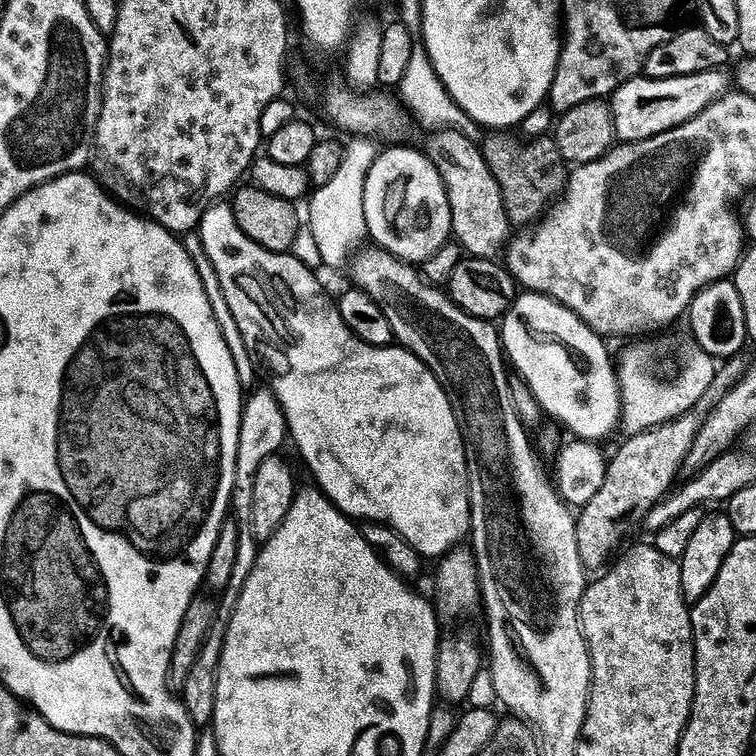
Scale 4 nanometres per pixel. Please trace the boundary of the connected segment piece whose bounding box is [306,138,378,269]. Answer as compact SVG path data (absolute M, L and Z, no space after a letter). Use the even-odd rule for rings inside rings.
M352 138L343 149L344 157L337 174L326 182L324 188L317 188L311 193L312 205L308 208L306 228L312 231L312 240L316 243L316 252L328 268L349 267L350 261L360 252L363 240L369 239L366 218L364 217L364 191L370 166L374 166L378 148L367 138Z

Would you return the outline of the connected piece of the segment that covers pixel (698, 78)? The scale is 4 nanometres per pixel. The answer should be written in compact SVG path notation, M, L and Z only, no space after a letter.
M722 68L666 80L654 80L647 76L631 79L610 97L617 139L623 143L636 143L699 119L702 111L729 93L733 84L731 73Z

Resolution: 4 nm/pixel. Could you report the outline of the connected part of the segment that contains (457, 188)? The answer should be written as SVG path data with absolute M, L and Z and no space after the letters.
M436 130L431 133L432 136L426 145L426 151L429 158L434 162L442 182L446 186L446 194L450 198L450 214L452 215L452 234L455 241L459 244L469 257L477 260L497 259L500 252L505 251L506 245L510 239L510 225L506 206L502 198L502 190L498 186L498 178L490 170L486 162L483 151L468 138L464 137L460 130Z

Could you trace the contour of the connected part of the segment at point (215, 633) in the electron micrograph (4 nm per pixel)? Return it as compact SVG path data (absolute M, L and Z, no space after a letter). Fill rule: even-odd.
M264 386L256 393L249 395L244 402L244 413L240 423L240 437L238 438L238 458L236 459L236 477L234 478L234 490L232 491L231 515L240 524L238 555L234 563L232 578L226 590L222 594L222 600L217 609L217 618L211 633L207 638L206 646L194 664L194 670L188 675L187 686L184 694L187 699L202 698L198 709L193 709L193 719L196 723L208 726L212 723L214 714L214 702L217 694L217 676L220 669L221 652L224 649L225 634L228 631L228 620L236 608L237 600L241 596L245 582L253 573L257 564L260 544L252 534L252 515L254 514L254 478L258 478L258 470L266 458L277 455L281 451L284 440L289 439L288 423L284 417L282 406L278 398L272 393L271 387Z

